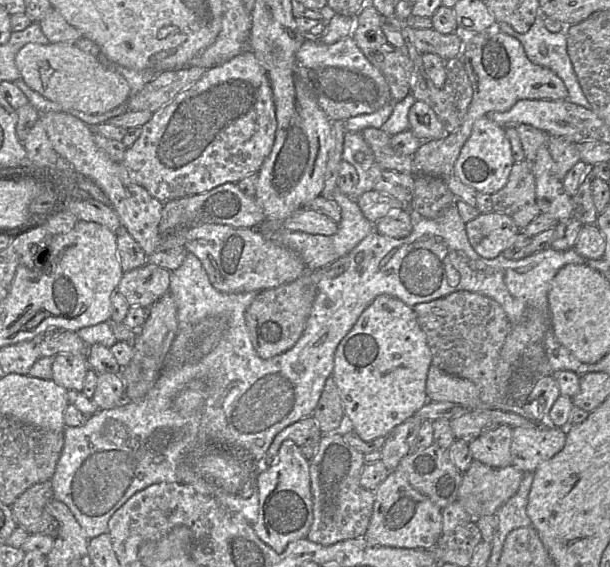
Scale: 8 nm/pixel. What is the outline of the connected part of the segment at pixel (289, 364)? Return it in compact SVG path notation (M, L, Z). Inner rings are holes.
M338 189L334 191L332 200L336 201L341 208L341 220L340 222L338 222L338 230L334 235L332 235L334 248L337 253L337 258L348 254L349 266L346 269L346 271L340 276L336 278L332 278L332 279L323 279L317 284L317 294L312 303L312 310L301 337L291 349L273 358L263 359L258 355L258 353L256 352L252 344L249 330L245 322L245 312L247 308L250 306L250 304L252 303L252 301L254 300L254 298L256 297L258 292L225 293L225 292L221 292L217 290L211 284L208 278L208 275L201 261L199 260L199 258L192 253L187 253L182 265L176 270L172 271L169 292L175 299L175 302L177 305L177 317L179 322L179 330L182 328L192 327L193 325L198 324L200 321L202 321L203 319L209 316L222 316L226 318L227 320L227 333L222 338L220 343L215 347L215 349L212 352L210 352L207 356L205 356L203 359L201 359L200 361L196 363L186 364L186 365L183 365L182 367L172 367L168 369L162 369L153 387L148 391L148 393L142 399L137 401L125 400L120 406L116 408L109 409L109 410L99 410L94 415L90 416L87 422L85 423L85 425L83 426L70 427L65 425L65 428L63 430L63 435L64 435L63 449L61 452L60 458L57 462L55 472L50 479L50 482L53 488L54 499L64 503L70 509L70 511L74 515L75 519L77 520L77 522L79 523L79 525L81 526L81 528L83 529L84 533L86 534L89 540L101 534L107 533L108 522L111 516L128 499L130 499L137 492L153 484L178 482L177 469L179 465L185 460L188 454L192 454L200 449L198 443L213 445L214 448L220 448L220 449L228 449L231 447L243 448L247 450L248 452L250 452L254 456L254 458L261 463L263 467L266 452L268 448L270 447L271 443L273 442L274 438L276 437L276 435L279 432L281 432L283 429L285 429L286 427L304 418L312 417L312 414L318 404L318 401L324 389L325 382L328 379L328 377L331 376L333 373L335 352L338 345L340 344L342 339L349 333L349 331L353 328L353 326L355 325L355 323L357 322L358 318L363 313L363 311L378 296L387 294L401 300L402 302L404 302L406 305L410 307L414 307L415 305L419 303L429 302L429 301L447 296L453 292L465 290L465 291L475 292L475 293L479 293L481 295L487 296L495 300L497 303L499 303L500 306L503 308L504 312L506 313L511 325L516 325L520 323L522 320L525 320L529 314L530 309L537 309L540 313L544 315L545 319L547 320L547 330L548 330L549 328L548 292L550 289L552 279L562 267L568 264L586 265L586 261L588 261L588 259L574 252L569 252L564 254L564 252L557 251L552 248L548 248L548 249L533 253L529 256L516 259L516 260L506 259L501 254L495 258L489 258L489 259L483 258L476 253L476 251L473 249L473 247L471 246L468 240L465 223L461 219L458 213L456 202L451 203L448 207L446 207L441 212L441 214L438 217L434 219L427 219L423 217L422 215L420 215L417 211L411 209L408 206L408 212L412 222L412 231L407 237L397 239L397 238L383 236L380 233L378 233L376 230L374 230L374 224L371 223L364 216L357 202L354 199L351 199L348 195L341 193ZM358 253L365 254L364 259L361 263L357 263L355 259ZM193 380L206 382L206 384L210 387L210 396L195 413L185 416L176 412L173 409L172 402L175 396L177 395L177 393L180 390L182 390L189 382Z

